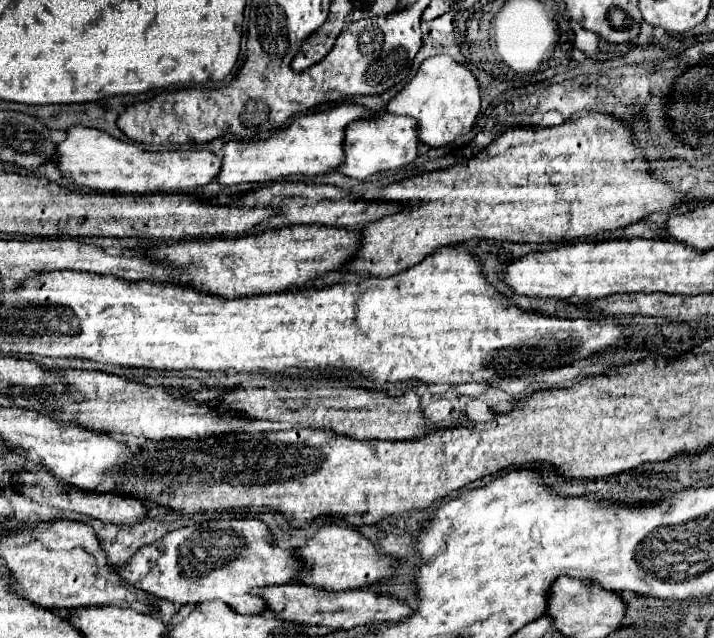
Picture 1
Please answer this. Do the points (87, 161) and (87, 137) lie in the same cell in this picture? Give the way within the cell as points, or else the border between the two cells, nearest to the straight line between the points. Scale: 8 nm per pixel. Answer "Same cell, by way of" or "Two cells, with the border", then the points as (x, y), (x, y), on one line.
Same cell, by way of (86, 149)

